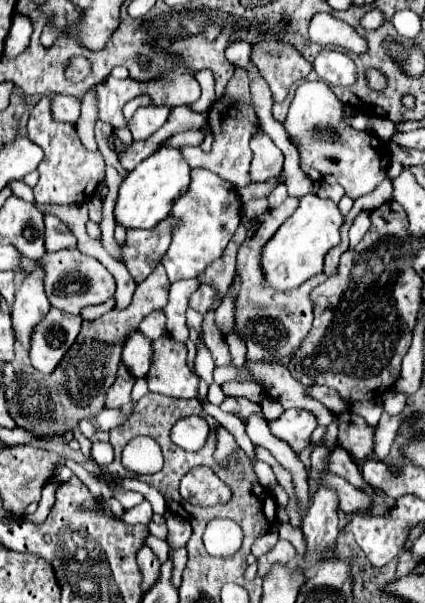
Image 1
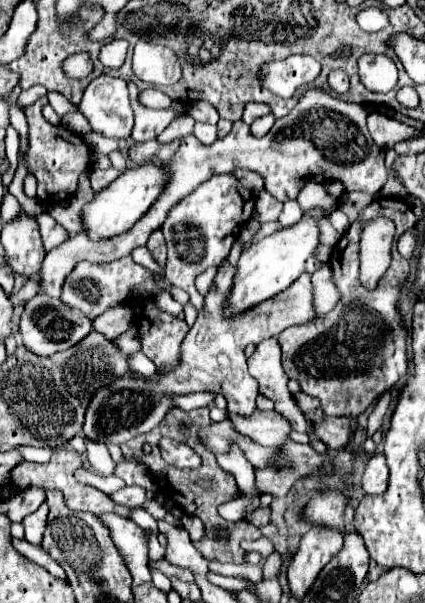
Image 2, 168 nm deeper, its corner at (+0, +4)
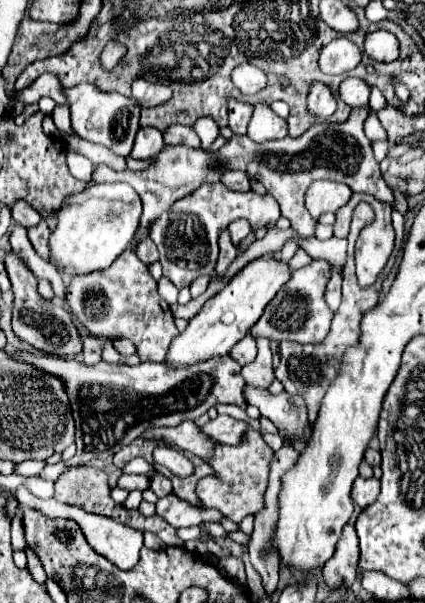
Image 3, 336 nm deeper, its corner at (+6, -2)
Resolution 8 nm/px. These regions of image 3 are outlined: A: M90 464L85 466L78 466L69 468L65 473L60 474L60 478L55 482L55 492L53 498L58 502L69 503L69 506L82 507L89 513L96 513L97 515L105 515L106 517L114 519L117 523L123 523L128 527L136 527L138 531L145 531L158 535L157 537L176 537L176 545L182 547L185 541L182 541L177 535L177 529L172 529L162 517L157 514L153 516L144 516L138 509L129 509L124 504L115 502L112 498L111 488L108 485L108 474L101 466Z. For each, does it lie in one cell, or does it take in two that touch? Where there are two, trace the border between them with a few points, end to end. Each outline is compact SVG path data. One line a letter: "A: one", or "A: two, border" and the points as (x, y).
A: one

